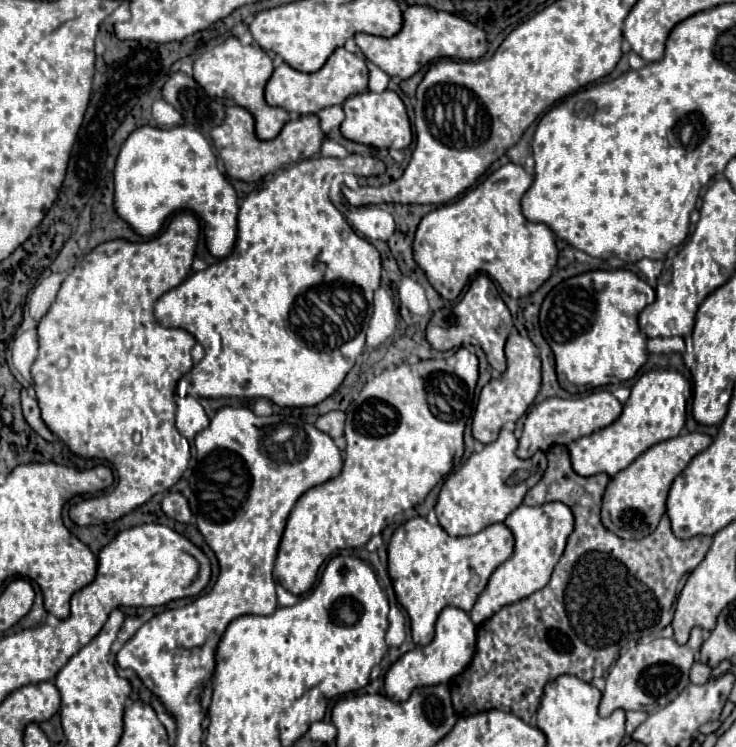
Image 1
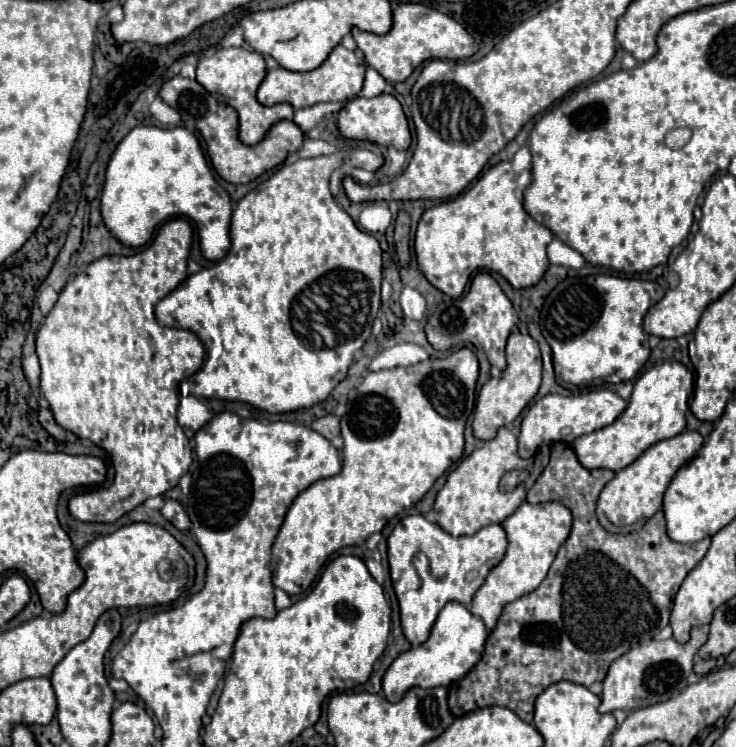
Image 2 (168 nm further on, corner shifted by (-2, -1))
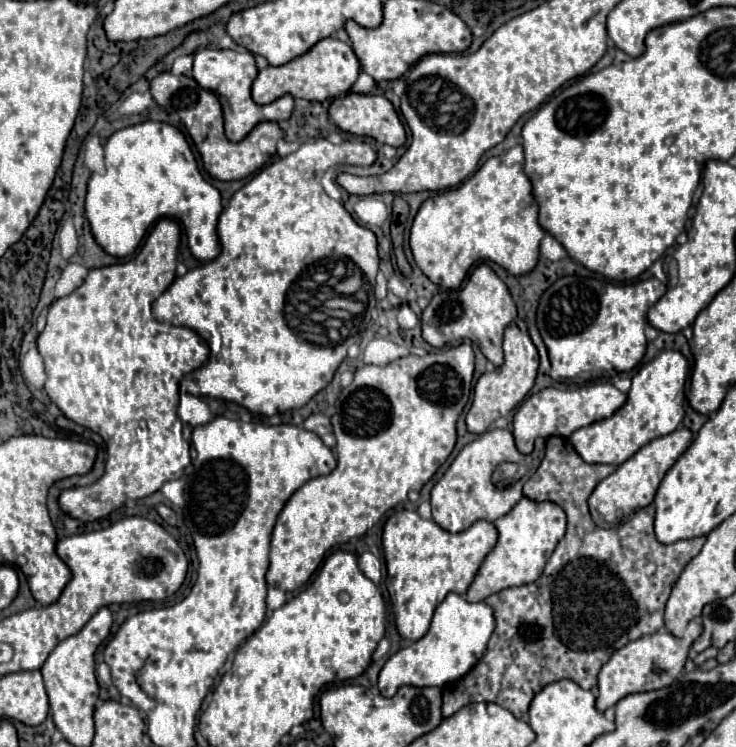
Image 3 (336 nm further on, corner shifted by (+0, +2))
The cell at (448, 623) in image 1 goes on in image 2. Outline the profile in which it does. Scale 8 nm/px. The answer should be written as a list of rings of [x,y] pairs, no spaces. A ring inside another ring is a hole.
[[[448,602],[438,614],[436,624],[432,626],[430,638],[424,644],[400,654],[386,670],[382,680],[382,690],[388,702],[400,702],[404,692],[408,692],[414,686],[420,686],[420,688],[448,686],[460,680],[462,676],[466,676],[480,660],[486,636],[488,632],[480,618],[476,618],[468,608],[464,608],[464,604]]]

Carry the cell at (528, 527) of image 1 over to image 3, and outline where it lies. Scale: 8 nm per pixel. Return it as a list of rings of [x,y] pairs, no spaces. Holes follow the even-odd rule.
[[[522,497],[510,513],[494,521],[498,529],[498,541],[494,549],[486,555],[484,563],[480,565],[472,585],[466,591],[468,601],[484,601],[488,595],[498,593],[508,587],[526,585],[540,577],[548,557],[552,555],[558,541],[564,537],[566,531],[566,513],[560,505],[552,501],[532,501]]]

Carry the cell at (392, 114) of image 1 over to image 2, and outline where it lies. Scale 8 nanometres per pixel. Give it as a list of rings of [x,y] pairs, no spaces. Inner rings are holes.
[[[380,94],[374,98],[352,98],[346,102],[346,106],[340,110],[338,116],[338,128],[344,138],[354,138],[354,140],[370,140],[380,146],[394,146],[396,150],[408,150],[410,148],[410,128],[406,114],[400,106],[400,102],[392,94]]]

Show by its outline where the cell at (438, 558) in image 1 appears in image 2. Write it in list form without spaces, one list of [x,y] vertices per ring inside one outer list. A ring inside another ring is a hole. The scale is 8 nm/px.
[[[422,514],[402,518],[388,538],[388,563],[394,592],[400,604],[404,636],[412,646],[428,640],[432,624],[446,602],[470,606],[472,596],[484,584],[488,572],[504,558],[508,548],[506,532],[500,524],[490,524],[474,536],[450,536]]]

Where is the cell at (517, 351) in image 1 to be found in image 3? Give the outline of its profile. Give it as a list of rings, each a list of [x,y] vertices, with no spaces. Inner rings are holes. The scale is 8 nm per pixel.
[[[512,321],[504,331],[504,363],[494,369],[492,373],[484,373],[474,387],[474,401],[466,415],[466,425],[470,433],[484,433],[498,417],[506,417],[516,405],[524,401],[528,391],[534,385],[538,371],[538,351],[528,333],[520,331],[518,325]]]

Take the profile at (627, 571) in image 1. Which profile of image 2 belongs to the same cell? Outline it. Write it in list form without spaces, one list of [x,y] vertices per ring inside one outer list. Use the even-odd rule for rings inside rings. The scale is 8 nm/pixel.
[[[552,444],[552,456],[536,484],[528,490],[528,502],[562,502],[570,508],[574,516],[574,526],[568,540],[556,554],[546,580],[530,594],[504,606],[496,628],[486,640],[484,654],[480,662],[458,682],[448,688],[448,704],[454,716],[464,716],[472,710],[486,706],[502,706],[516,712],[524,722],[534,718],[536,696],[554,682],[570,680],[582,686],[590,686],[596,680],[604,680],[610,664],[620,658],[628,648],[648,642],[662,632],[670,622],[672,600],[688,576],[690,570],[704,558],[710,546],[710,538],[694,544],[680,544],[668,538],[664,528],[664,512],[658,510],[642,530],[632,534],[610,534],[596,518],[596,500],[600,490],[614,478],[612,470],[586,470],[570,444]]]

